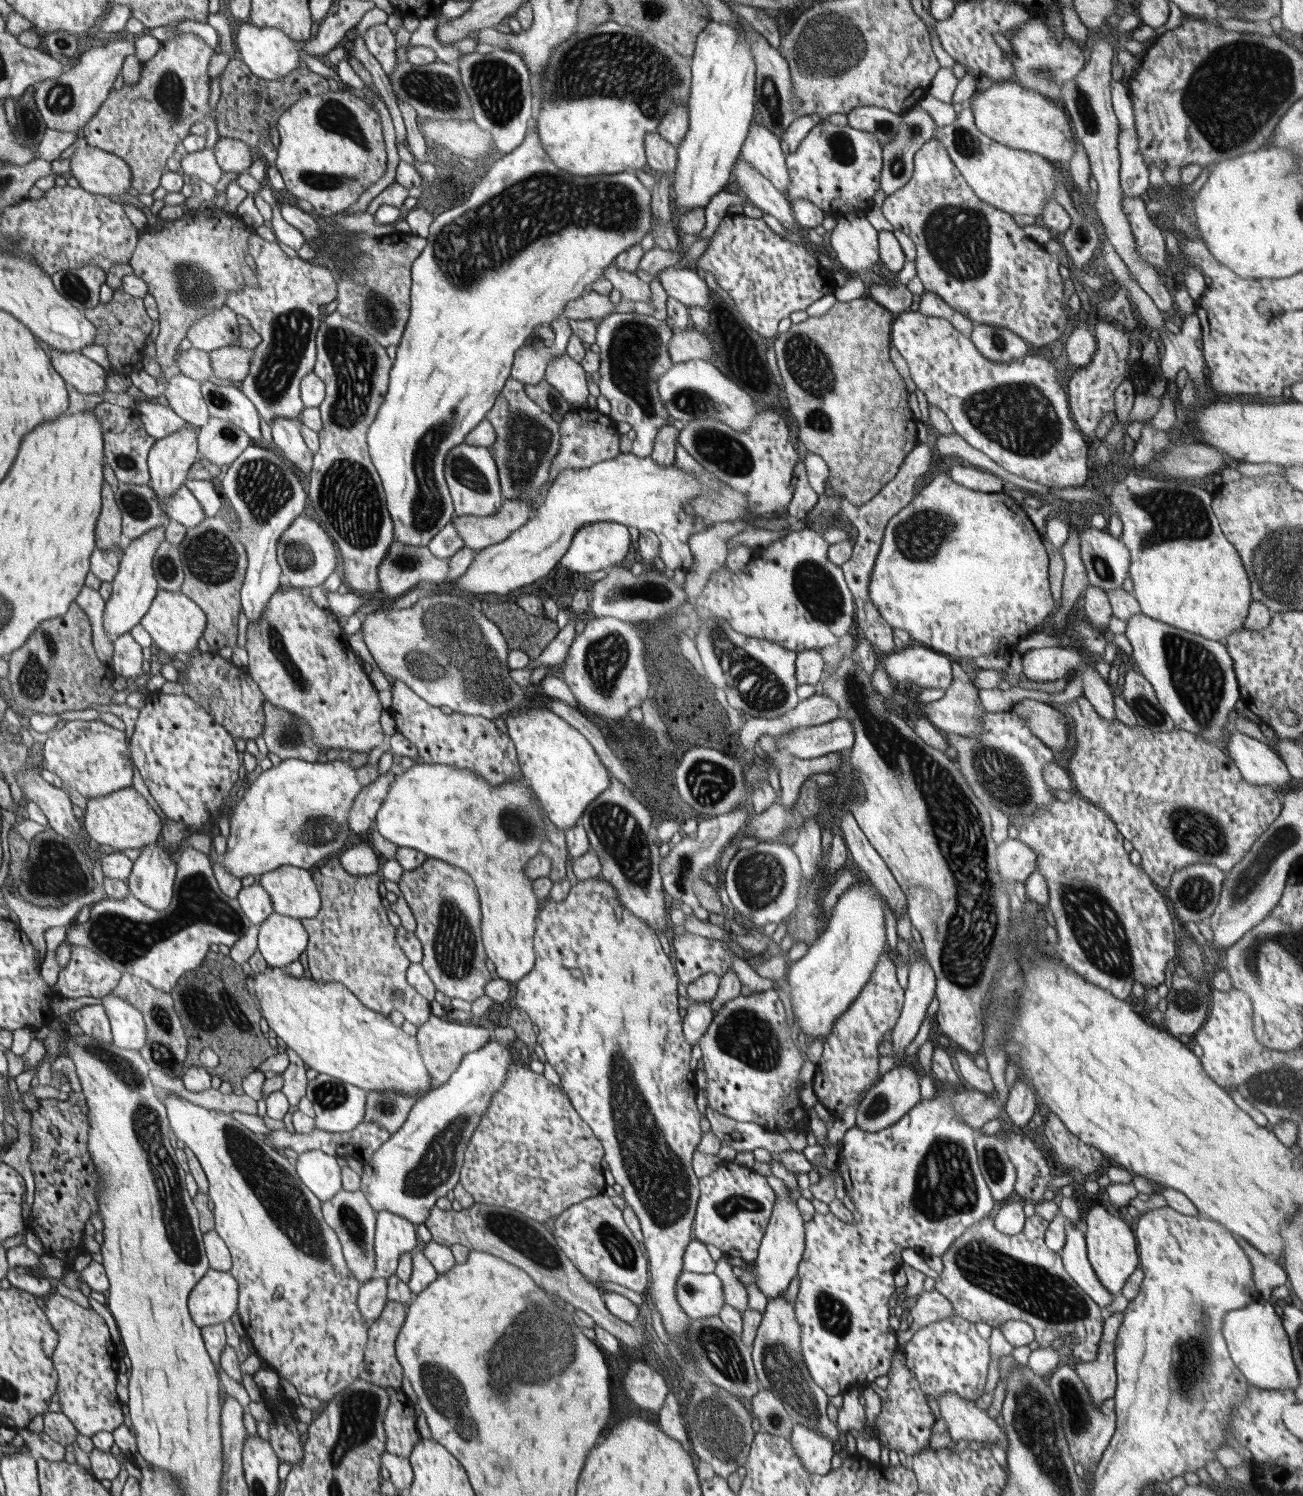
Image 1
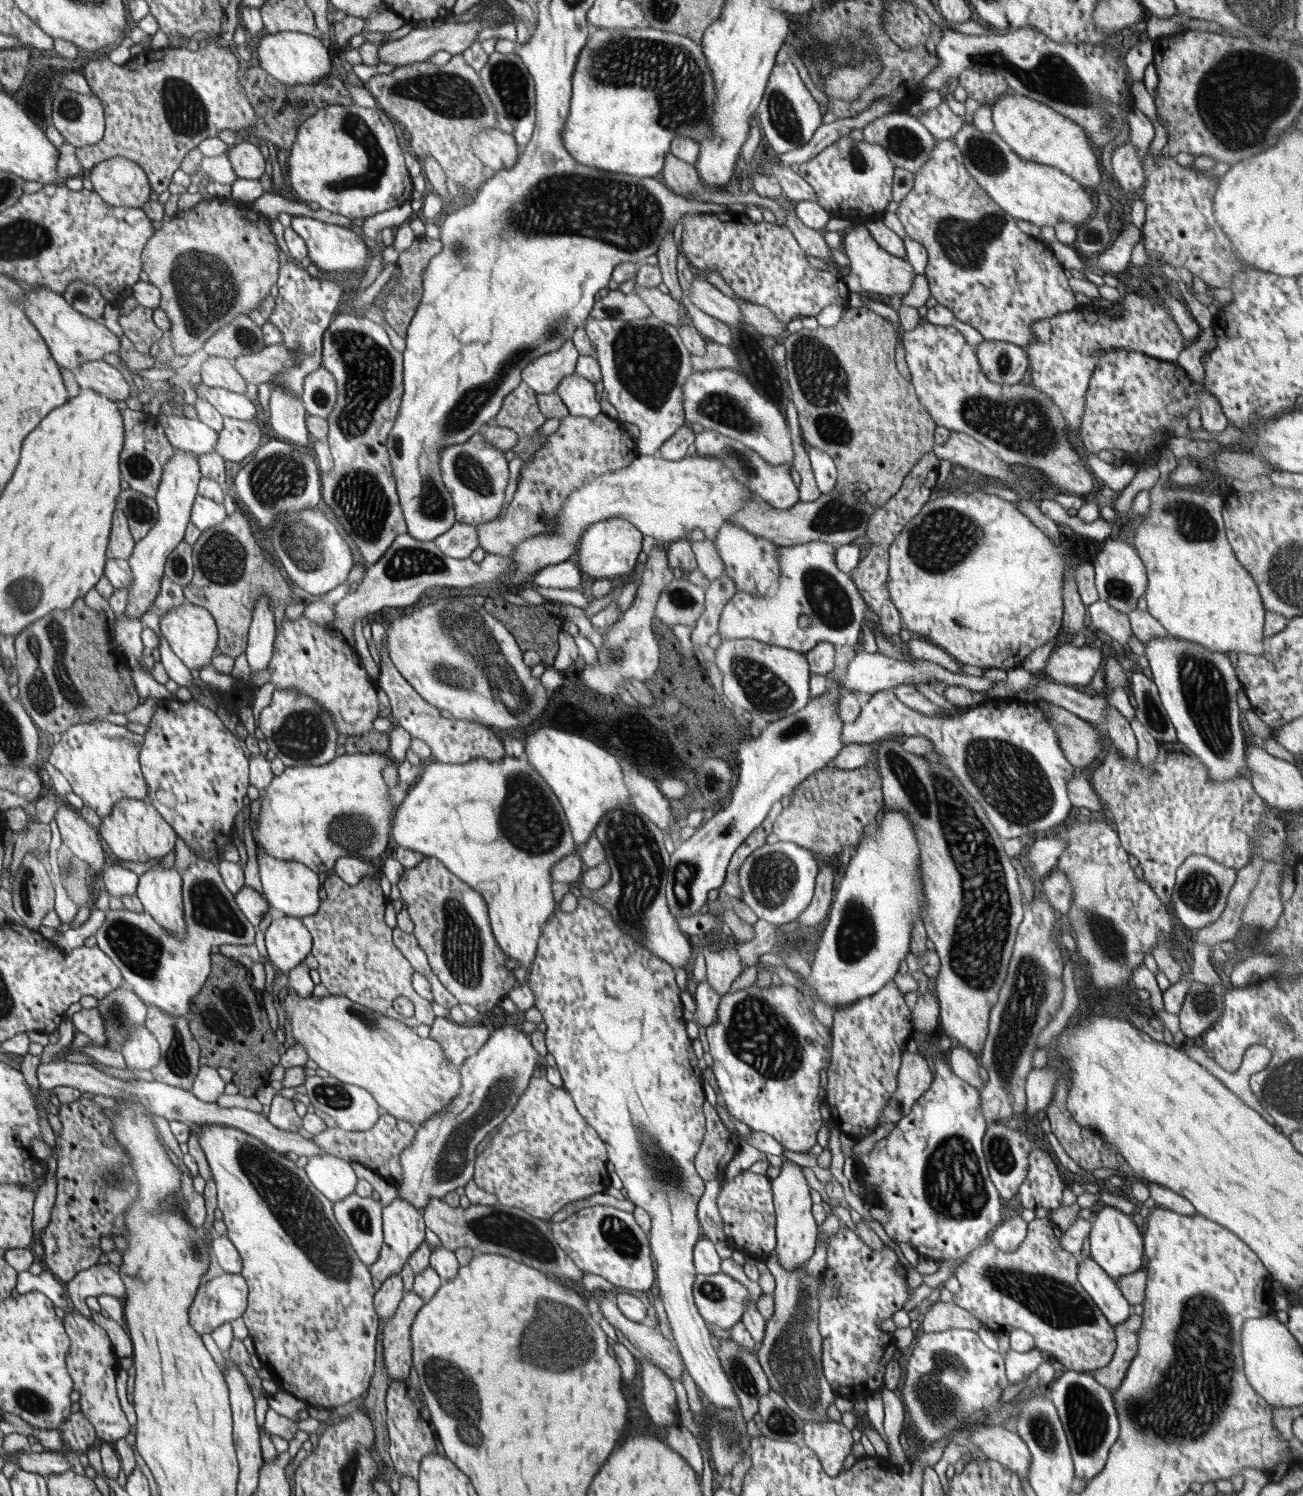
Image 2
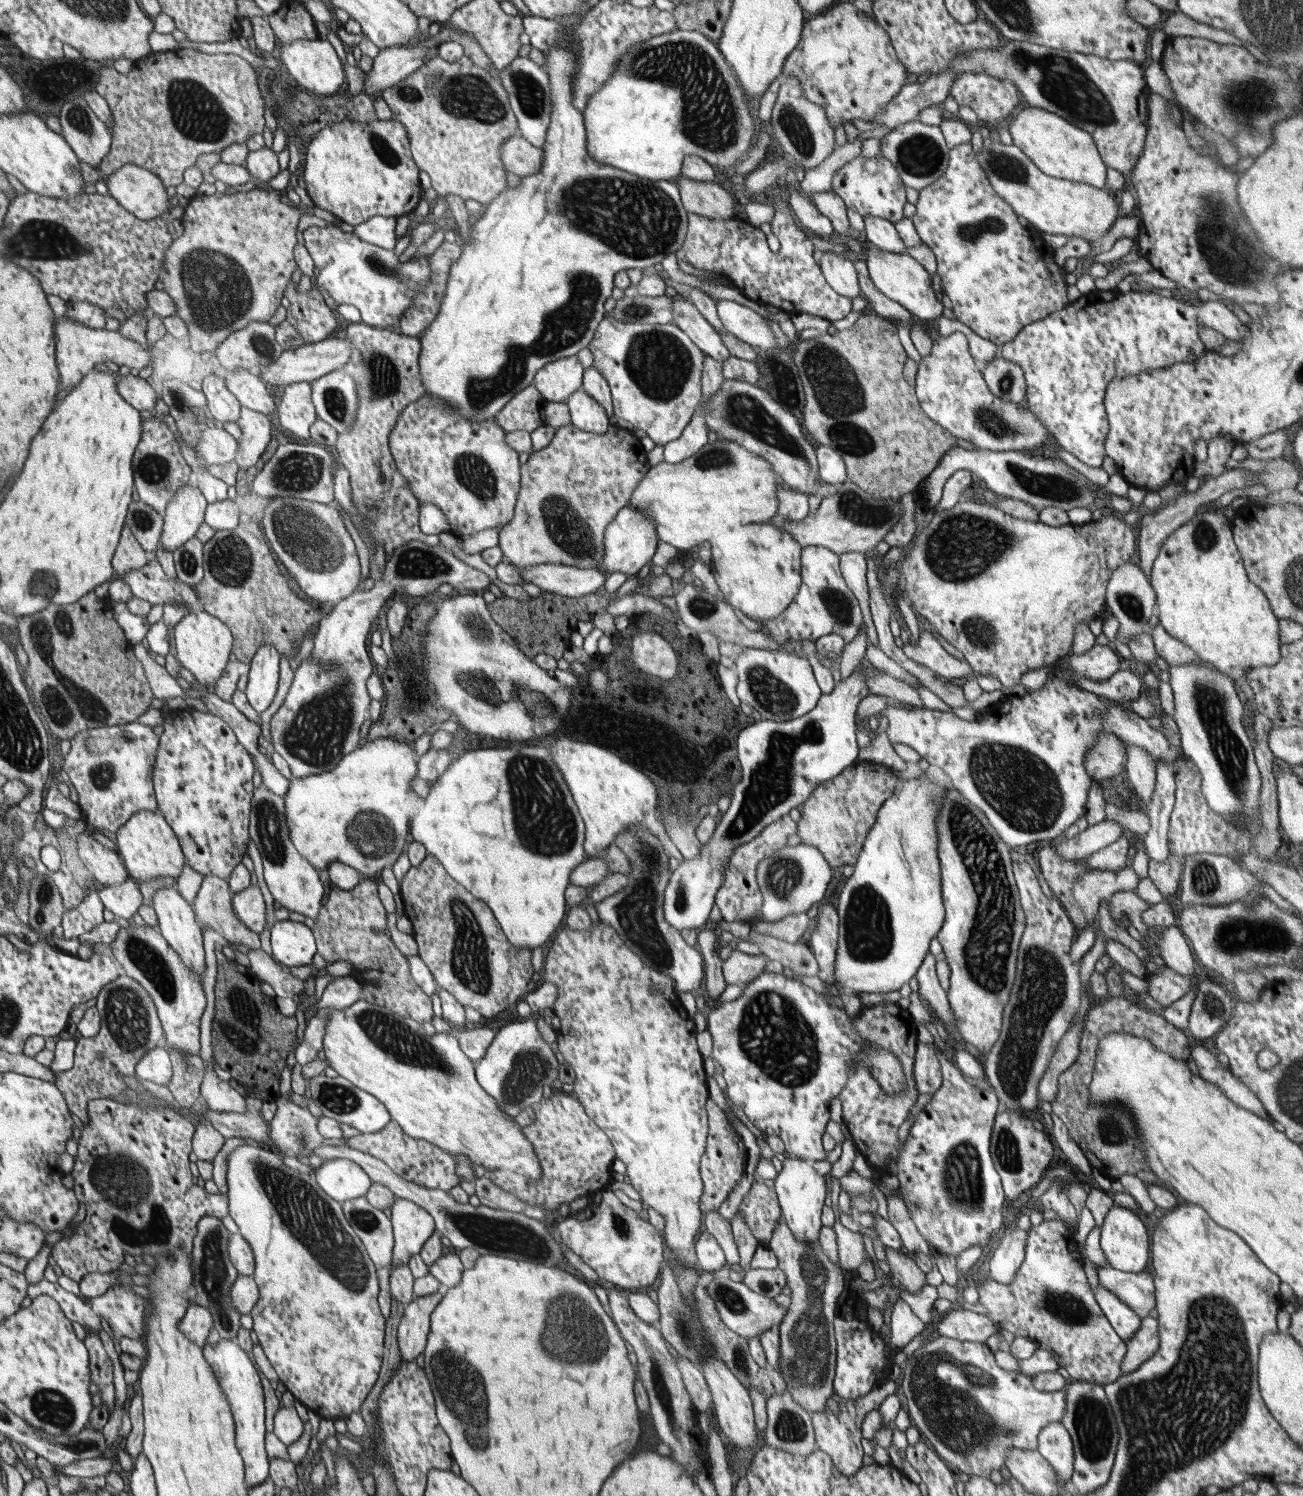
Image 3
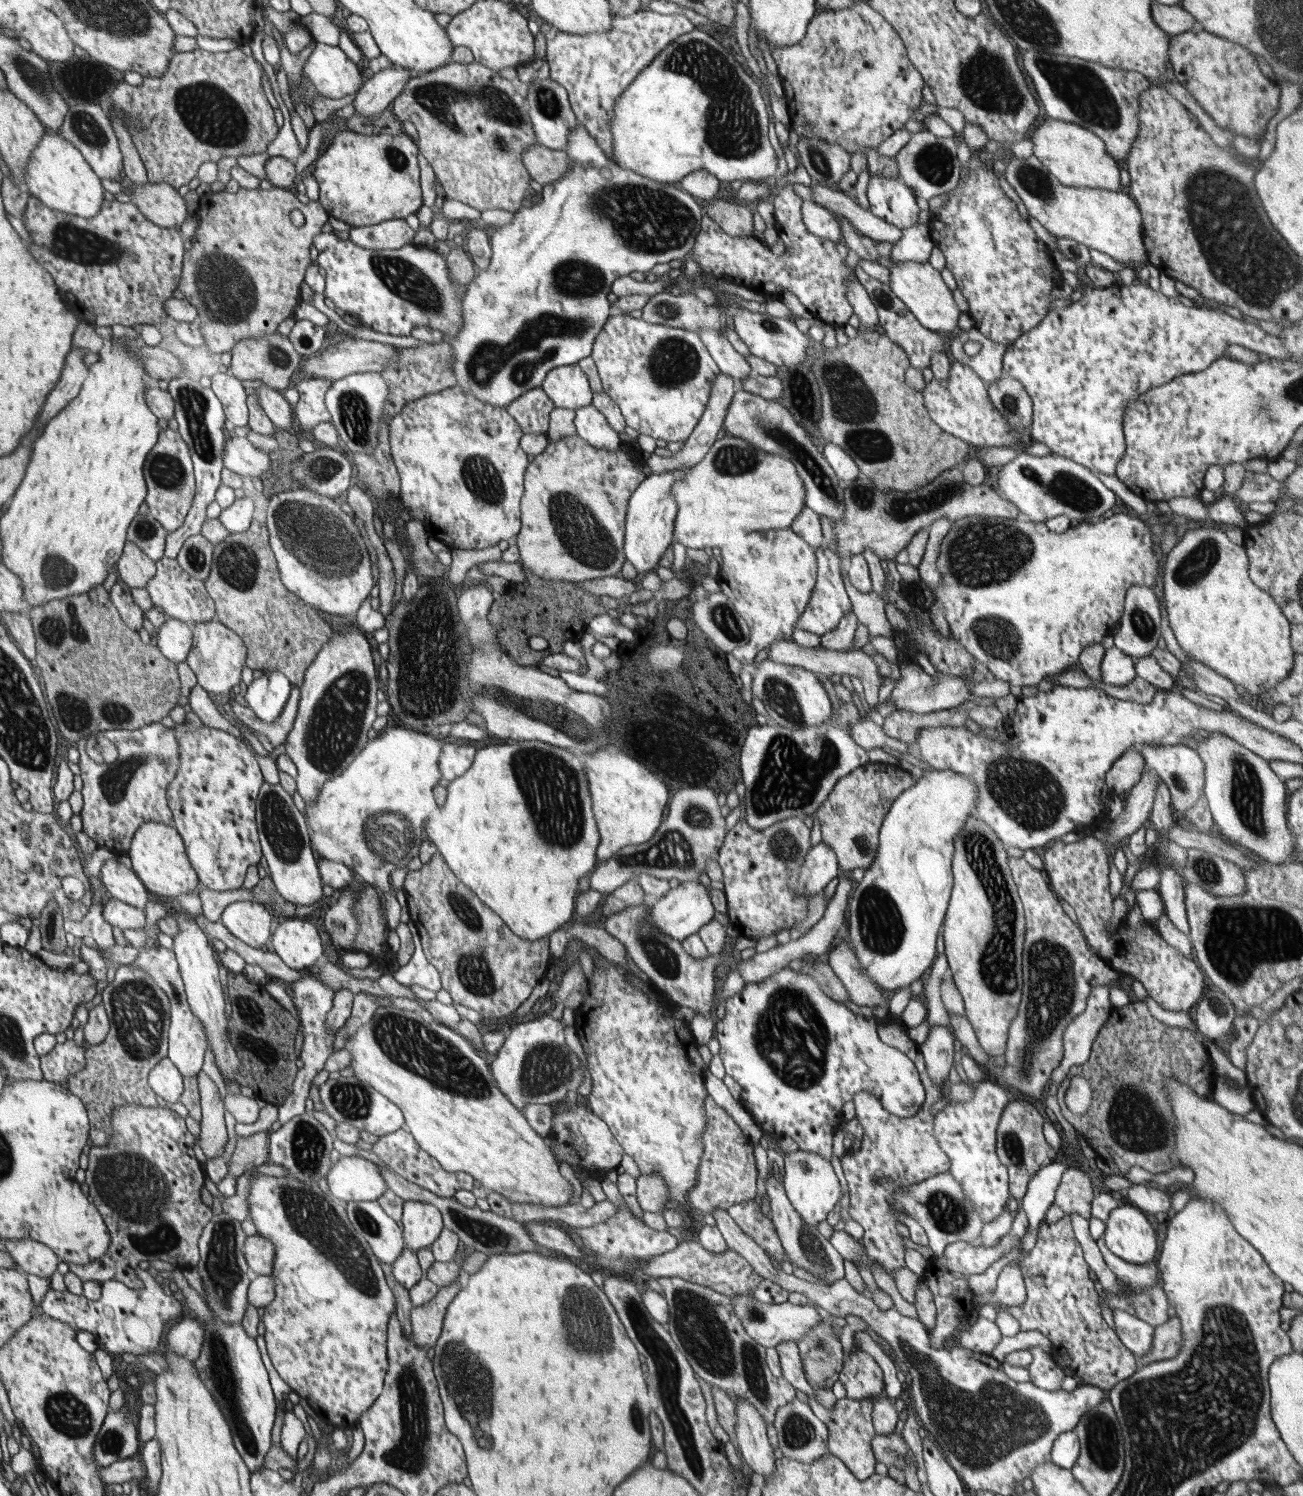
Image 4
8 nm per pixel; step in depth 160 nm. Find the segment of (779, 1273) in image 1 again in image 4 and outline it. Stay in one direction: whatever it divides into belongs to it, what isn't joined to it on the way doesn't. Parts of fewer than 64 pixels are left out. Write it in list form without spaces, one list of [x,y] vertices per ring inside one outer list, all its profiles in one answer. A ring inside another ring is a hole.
[[[782,1150],[784,1158],[784,1169],[782,1171],[783,1188],[786,1189],[787,1197],[790,1199],[794,1210],[806,1222],[808,1226],[818,1226],[824,1220],[834,1206],[842,1197],[840,1180],[830,1163],[830,1160],[822,1158],[819,1154],[797,1150],[786,1152]]]

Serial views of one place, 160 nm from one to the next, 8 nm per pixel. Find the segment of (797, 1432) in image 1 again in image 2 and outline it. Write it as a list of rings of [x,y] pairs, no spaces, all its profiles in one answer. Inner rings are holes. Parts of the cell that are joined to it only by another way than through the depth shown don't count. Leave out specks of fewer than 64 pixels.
[[[830,1418],[825,1421],[805,1421],[802,1443],[816,1453],[826,1474],[831,1477],[843,1470],[846,1456],[852,1453],[854,1439],[850,1431],[842,1422]]]

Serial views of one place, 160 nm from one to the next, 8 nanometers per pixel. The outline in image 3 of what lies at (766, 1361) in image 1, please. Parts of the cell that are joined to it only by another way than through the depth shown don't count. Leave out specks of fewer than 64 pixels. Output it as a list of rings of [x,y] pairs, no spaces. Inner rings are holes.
[[[782,1219],[774,1228],[774,1236],[766,1245],[778,1259],[778,1268],[786,1274],[786,1286],[792,1290],[791,1303],[779,1326],[780,1368],[787,1382],[787,1392],[809,1413],[826,1410],[826,1400],[835,1393],[836,1339],[834,1319],[838,1298],[844,1291],[845,1271],[822,1252],[820,1243],[798,1242]]]

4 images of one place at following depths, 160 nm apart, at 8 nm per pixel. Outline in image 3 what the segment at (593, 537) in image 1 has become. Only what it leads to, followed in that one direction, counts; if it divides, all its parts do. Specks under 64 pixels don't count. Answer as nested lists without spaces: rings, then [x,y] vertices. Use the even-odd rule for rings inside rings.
[[[624,507],[616,515],[616,518],[606,526],[603,538],[603,564],[602,572],[612,574],[623,572],[627,575],[636,575],[654,556],[658,536],[656,536],[655,524],[650,518],[645,517],[640,511],[632,507]]]

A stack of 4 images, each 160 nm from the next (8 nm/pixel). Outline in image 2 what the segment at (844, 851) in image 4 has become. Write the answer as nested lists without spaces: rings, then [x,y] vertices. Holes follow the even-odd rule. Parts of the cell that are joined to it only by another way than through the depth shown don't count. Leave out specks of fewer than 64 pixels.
[[[822,768],[800,783],[794,790],[791,805],[775,816],[773,832],[780,841],[792,841],[814,854],[838,856],[842,850],[859,845],[868,825],[877,822],[882,809],[882,782],[874,768],[855,770]]]

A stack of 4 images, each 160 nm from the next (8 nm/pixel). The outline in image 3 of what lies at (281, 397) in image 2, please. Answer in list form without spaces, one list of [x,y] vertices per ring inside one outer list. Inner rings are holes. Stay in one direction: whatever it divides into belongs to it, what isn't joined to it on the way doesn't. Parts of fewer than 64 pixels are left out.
[[[296,382],[282,386],[282,402],[277,405],[274,417],[279,419],[282,428],[294,434],[295,441],[308,441],[310,427],[317,421],[317,412],[312,403],[310,383]]]

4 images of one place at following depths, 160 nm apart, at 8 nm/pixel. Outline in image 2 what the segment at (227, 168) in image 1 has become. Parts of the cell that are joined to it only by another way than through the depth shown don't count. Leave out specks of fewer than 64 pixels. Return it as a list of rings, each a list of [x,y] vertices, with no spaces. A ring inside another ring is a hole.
[[[247,139],[232,146],[227,156],[238,179],[256,180],[266,170],[266,161],[263,159],[260,147],[249,143]]]

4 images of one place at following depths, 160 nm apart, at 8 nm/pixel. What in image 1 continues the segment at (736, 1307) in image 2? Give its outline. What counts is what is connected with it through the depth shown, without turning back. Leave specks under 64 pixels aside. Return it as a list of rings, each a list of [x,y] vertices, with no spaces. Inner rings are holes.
[[[682,1271],[676,1281],[679,1305],[691,1318],[719,1316],[725,1305],[722,1282],[716,1274],[695,1274]]]

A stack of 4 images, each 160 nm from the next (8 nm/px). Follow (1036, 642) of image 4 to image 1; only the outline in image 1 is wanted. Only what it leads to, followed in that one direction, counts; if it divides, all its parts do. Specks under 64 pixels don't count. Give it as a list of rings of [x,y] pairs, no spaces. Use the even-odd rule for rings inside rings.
[[[940,472],[934,479],[923,487],[914,497],[914,500],[905,506],[896,516],[893,516],[886,525],[884,537],[882,538],[880,552],[876,557],[874,570],[871,574],[869,584],[869,595],[878,607],[884,620],[892,628],[905,630],[911,636],[914,643],[926,646],[934,651],[942,652],[952,659],[972,658],[987,656],[990,652],[1009,652],[1009,647],[1016,647],[1021,638],[1026,638],[1031,633],[1038,633],[1042,629],[1044,620],[1050,616],[1054,608],[1054,597],[1049,581],[1049,556],[1045,543],[1039,536],[1039,532],[1030,521],[1024,508],[1014,499],[1000,492],[978,492],[964,488],[956,484],[947,473]]]

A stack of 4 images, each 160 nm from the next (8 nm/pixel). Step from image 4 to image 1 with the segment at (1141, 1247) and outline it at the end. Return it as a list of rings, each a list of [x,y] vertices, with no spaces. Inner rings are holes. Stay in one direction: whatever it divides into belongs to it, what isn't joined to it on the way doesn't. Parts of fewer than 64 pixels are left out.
[[[1096,1204],[1083,1214],[1083,1229],[1087,1247],[1087,1257],[1091,1262],[1098,1282],[1114,1296],[1120,1296],[1128,1278],[1139,1267],[1136,1238],[1126,1224],[1120,1211],[1105,1204]]]

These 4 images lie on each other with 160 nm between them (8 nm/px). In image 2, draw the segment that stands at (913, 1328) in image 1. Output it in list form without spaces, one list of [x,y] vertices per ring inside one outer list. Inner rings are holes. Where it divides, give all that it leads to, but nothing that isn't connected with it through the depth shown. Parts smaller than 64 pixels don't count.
[[[937,1301],[928,1308],[919,1332],[942,1332],[953,1328],[978,1332],[980,1326],[979,1318],[976,1318],[956,1303]]]

